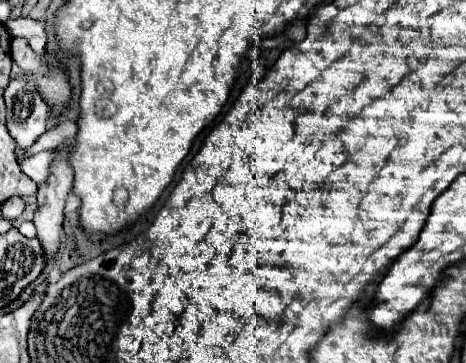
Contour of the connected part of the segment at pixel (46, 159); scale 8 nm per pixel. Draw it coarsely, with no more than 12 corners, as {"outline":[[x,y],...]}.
{"outline":[[57,149],[21,161],[21,171],[35,183],[49,179]]}

